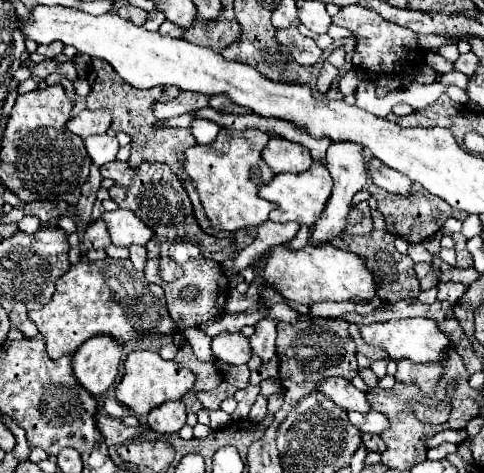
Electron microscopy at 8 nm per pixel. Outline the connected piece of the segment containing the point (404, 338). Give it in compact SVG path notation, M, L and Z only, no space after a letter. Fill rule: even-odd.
M399 319L399 321L385 321L385 323L373 323L373 325L361 325L363 339L371 345L383 347L391 359L409 359L413 363L441 363L445 359L445 353L453 349L449 337L437 327L435 319Z

